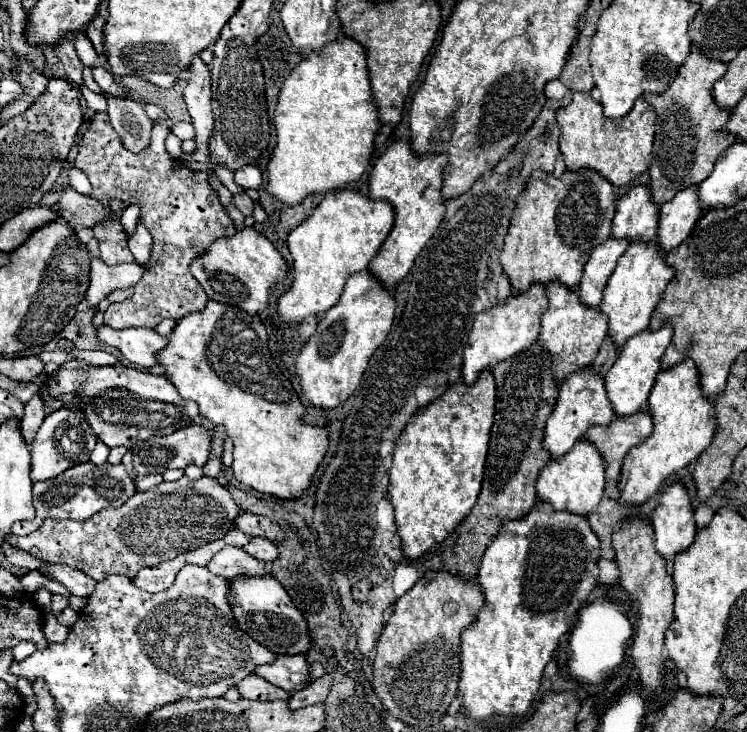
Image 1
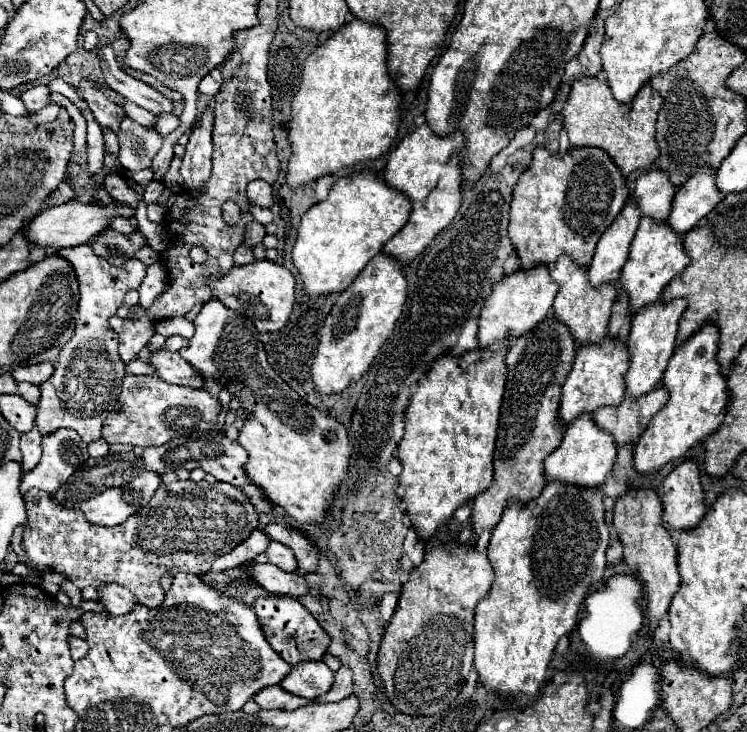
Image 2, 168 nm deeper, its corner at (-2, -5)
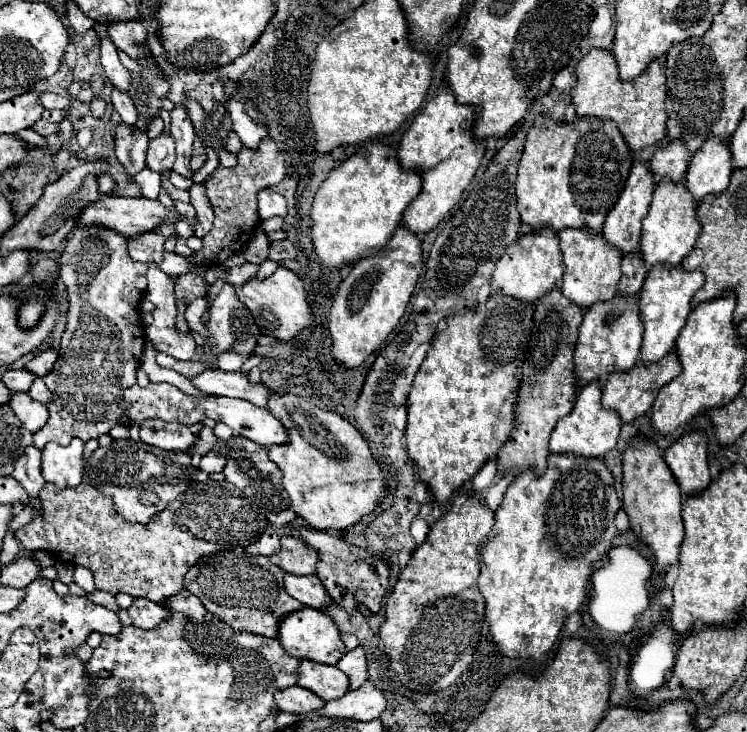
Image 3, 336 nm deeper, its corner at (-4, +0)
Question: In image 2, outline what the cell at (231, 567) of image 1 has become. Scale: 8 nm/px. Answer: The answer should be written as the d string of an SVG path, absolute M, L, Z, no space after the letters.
M252 562L252 566L248 568L248 574L256 584L266 588L270 594L298 598L298 596L306 594L306 590L308 590L306 580L300 574L282 572L280 568L274 568L272 564Z

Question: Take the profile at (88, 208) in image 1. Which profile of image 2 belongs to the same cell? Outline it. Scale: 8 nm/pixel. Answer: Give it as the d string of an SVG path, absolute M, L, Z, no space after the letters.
M108 228L98 236L98 240L92 240L90 246L94 252L98 252L102 258L106 258L114 266L122 266L126 260L134 258L136 250L146 246L146 236L142 232L132 232L128 236L118 234L116 230Z

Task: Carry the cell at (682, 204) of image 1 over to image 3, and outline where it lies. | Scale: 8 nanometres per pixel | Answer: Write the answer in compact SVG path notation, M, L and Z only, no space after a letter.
M708 139L692 157L686 173L686 189L694 203L706 195L720 195L730 183L730 147L720 139Z

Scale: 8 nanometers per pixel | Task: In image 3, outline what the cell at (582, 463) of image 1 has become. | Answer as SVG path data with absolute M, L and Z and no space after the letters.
M592 383L592 385L580 389L572 413L566 415L564 419L560 419L560 423L556 423L556 429L550 435L550 453L556 453L556 455L572 453L572 455L580 455L580 457L604 459L616 447L622 423L614 411L602 409L600 395L602 395L600 383Z

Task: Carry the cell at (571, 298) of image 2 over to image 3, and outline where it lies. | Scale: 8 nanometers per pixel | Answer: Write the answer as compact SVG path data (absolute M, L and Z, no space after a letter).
M564 229L558 233L560 237L560 249L564 257L564 279L562 279L562 295L582 307L584 311L592 307L596 301L608 301L614 299L618 293L618 281L620 281L620 261L622 255L618 249L608 247L604 243L602 235L592 235L580 229Z

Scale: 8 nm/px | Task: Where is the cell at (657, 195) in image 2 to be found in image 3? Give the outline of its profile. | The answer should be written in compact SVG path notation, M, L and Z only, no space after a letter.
M672 141L664 149L658 149L648 161L648 169L654 173L656 181L670 179L674 183L682 181L686 175L690 155L682 141Z

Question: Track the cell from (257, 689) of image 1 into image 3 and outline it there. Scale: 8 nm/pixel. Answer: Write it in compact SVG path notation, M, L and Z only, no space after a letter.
M292 685L284 691L276 691L276 707L280 711L290 711L290 713L306 713L312 709L324 707L324 699L316 697L312 691L306 691L298 685Z

